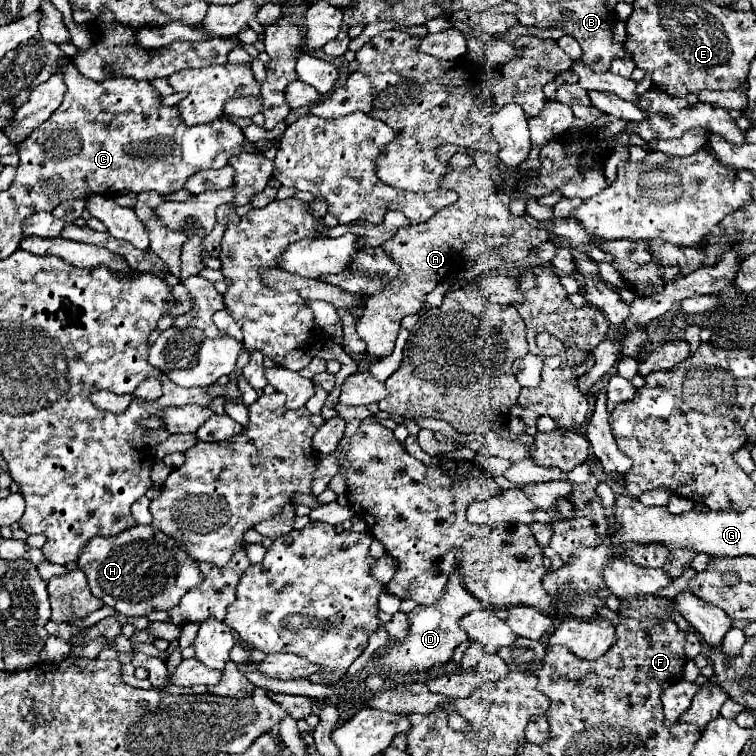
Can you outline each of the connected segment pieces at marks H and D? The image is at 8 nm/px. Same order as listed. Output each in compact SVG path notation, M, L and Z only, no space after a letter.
M134 526L126 532L120 532L116 536L102 536L92 538L84 550L80 552L76 560L78 568L86 572L90 590L96 598L100 598L104 604L110 604L116 612L124 616L146 616L154 608L168 610L178 604L178 600L196 584L202 582L202 574L198 570L198 562L192 560L186 552L182 552L178 546L172 546L172 540L162 534L160 530L152 526Z
M452 574L448 578L448 584L444 588L442 598L436 604L432 604L432 606L416 606L408 614L410 628L408 628L406 638L402 642L398 642L398 644L390 644L384 650L380 660L376 660L378 672L408 676L408 674L414 674L414 672L424 672L424 670L430 670L434 666L446 664L452 658L454 648L460 642L468 640L468 634L458 626L458 620L464 614L474 612L474 610L482 610L482 608L484 606L472 594L466 592L466 588L462 584L462 578L458 574Z

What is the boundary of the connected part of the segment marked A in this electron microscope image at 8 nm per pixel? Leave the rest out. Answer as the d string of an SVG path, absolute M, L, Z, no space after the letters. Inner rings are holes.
M476 166L462 168L448 172L440 186L447 190L454 190L458 194L458 202L440 210L430 222L416 224L416 226L404 226L396 236L384 242L386 254L398 264L400 276L386 284L382 292L374 294L366 302L364 316L358 320L358 334L368 344L368 352L374 356L390 356L396 344L396 336L400 332L402 318L408 314L414 314L424 304L424 296L436 288L436 284L448 280L452 274L464 270L464 246L476 238L476 236L496 236L502 234L506 240L500 248L492 248L496 254L502 256L504 262L516 264L524 260L532 250L538 248L538 244L546 242L550 238L548 230L532 228L528 222L520 216L514 216L506 204L502 204L496 198L496 186L494 182L482 174Z

